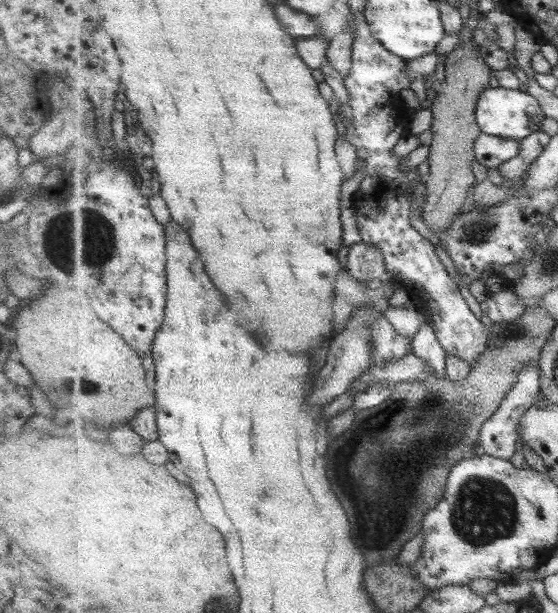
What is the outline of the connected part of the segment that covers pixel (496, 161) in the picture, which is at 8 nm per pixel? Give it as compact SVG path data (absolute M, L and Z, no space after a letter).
M482 132L475 147L476 161L491 169L498 169L521 153L522 143L509 138L493 137Z

